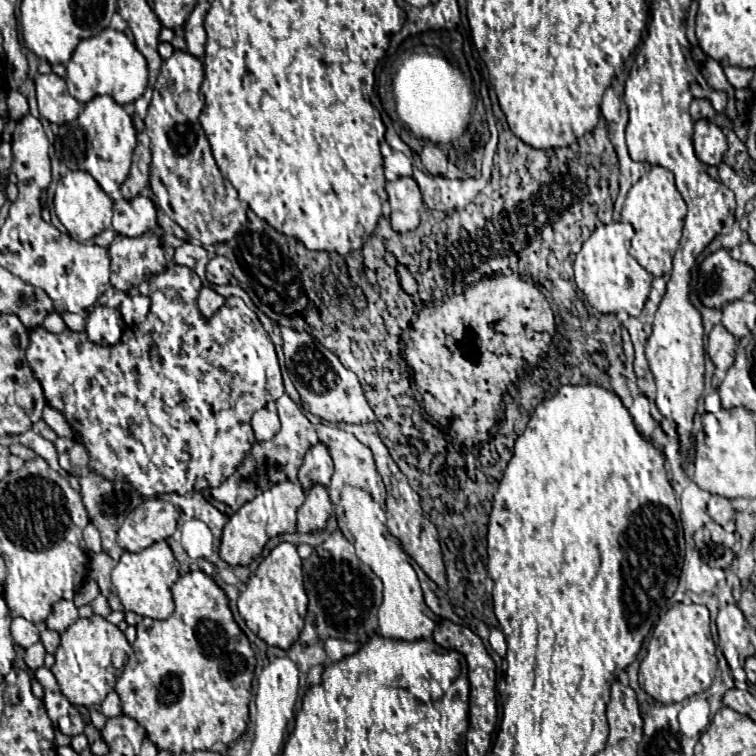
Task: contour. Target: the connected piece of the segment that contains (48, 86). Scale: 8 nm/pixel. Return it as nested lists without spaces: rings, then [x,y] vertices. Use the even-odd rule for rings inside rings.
[[[56,73],[36,75],[36,97],[40,115],[56,125],[76,119],[82,111],[82,105],[68,93],[66,81]]]

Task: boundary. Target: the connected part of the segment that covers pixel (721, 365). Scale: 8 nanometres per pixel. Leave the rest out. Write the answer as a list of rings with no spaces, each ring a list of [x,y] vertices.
[[[716,325],[708,337],[708,355],[714,361],[716,369],[728,371],[734,363],[736,353],[736,339],[732,333],[726,331],[724,325]]]

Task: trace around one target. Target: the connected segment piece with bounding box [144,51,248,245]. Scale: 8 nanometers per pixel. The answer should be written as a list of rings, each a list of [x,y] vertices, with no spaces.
[[[174,51],[160,67],[144,123],[150,135],[152,167],[168,189],[174,221],[190,239],[200,241],[200,245],[214,245],[218,239],[230,241],[242,229],[248,205],[240,201],[236,189],[222,179],[210,143],[198,121],[204,107],[204,95],[200,91],[202,81],[204,69],[200,59],[186,51]]]

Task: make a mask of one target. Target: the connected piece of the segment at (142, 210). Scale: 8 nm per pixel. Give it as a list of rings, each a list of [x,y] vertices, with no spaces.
[[[138,195],[138,197],[128,199],[128,201],[126,199],[114,201],[112,227],[120,235],[136,237],[148,229],[154,229],[156,225],[158,225],[156,223],[156,207],[148,197]]]

